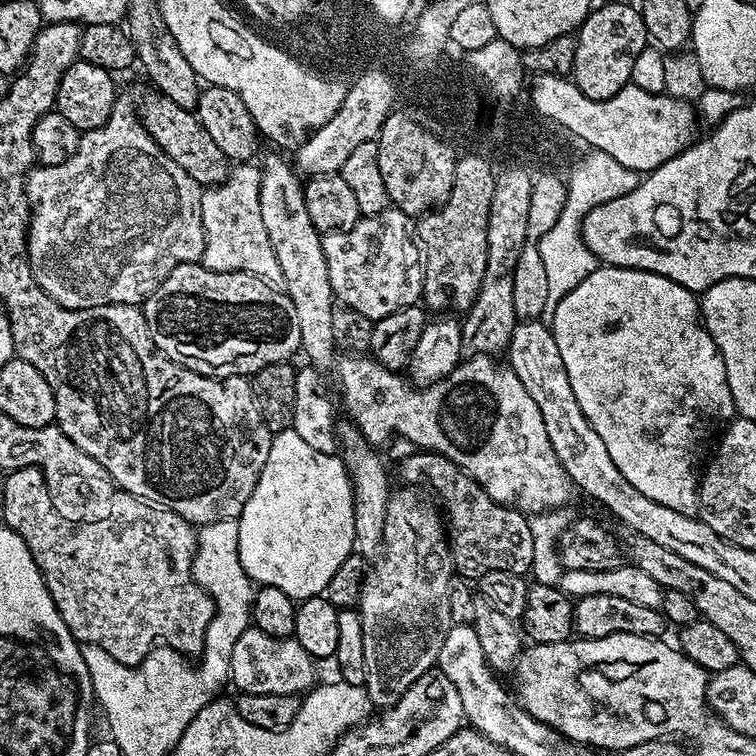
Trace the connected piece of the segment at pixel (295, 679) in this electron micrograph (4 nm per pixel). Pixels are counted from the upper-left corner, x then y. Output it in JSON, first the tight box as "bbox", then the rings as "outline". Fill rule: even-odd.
{"bbox":[230,626,317,696],"outline":[[[250,626],[234,642],[234,654],[230,654],[231,683],[240,687],[243,694],[286,694],[300,696],[307,693],[317,683],[317,665],[312,656],[302,650],[294,638],[279,640],[255,626]]]}

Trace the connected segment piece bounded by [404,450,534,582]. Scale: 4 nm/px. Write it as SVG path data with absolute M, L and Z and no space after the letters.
M413 451L413 456L404 460L408 472L424 472L428 464L440 463L436 472L444 476L440 480L440 492L444 495L446 524L450 529L452 563L455 571L460 572L469 581L479 581L481 576L490 574L490 570L506 570L510 574L527 577L534 562L534 534L529 517L516 508L494 502L490 494L474 478L462 472L457 464L442 459L437 452Z

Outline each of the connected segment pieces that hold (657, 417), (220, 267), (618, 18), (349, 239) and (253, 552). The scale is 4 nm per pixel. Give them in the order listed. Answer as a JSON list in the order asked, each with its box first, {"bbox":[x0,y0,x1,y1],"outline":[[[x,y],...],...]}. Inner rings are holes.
[{"bbox":[550,266,737,516],"outline":[[[611,266],[597,267],[566,298],[559,300],[551,309],[550,327],[554,334],[554,342],[558,342],[558,350],[562,354],[562,366],[566,366],[566,378],[570,380],[570,390],[574,390],[574,398],[578,400],[578,406],[582,408],[582,414],[590,422],[590,426],[602,438],[606,444],[606,451],[614,460],[614,466],[638,490],[652,498],[662,506],[670,506],[670,510],[678,510],[678,514],[696,516],[698,509],[698,494],[700,493],[700,482],[698,479],[698,468],[696,472],[696,455],[704,444],[704,439],[721,426],[727,425],[728,421],[737,415],[736,403],[730,394],[730,382],[726,378],[726,364],[714,338],[704,329],[700,319],[700,302],[697,293],[683,288],[678,282],[674,282],[665,276],[659,276],[653,272],[643,272],[637,268],[613,268]]]},{"bbox":[202,162,283,289],"outline":[[[252,162],[237,163],[222,183],[203,189],[202,222],[206,234],[206,246],[204,247],[202,263],[204,267],[215,272],[249,272],[262,278],[270,286],[283,289],[282,266],[278,266],[278,258],[274,258],[274,250],[270,246],[270,234],[266,232],[266,222],[262,220],[260,168],[254,165],[255,163]]]},{"bbox":[570,3,650,100],"outline":[[[635,3],[593,7],[587,18],[580,23],[575,38],[574,66],[570,79],[591,100],[609,100],[618,94],[618,90],[627,88],[632,82],[638,54],[642,54],[642,50],[650,44],[642,14]]]},{"bbox":[322,207,424,322],"outline":[[[389,207],[382,214],[365,216],[345,232],[326,232],[322,236],[322,250],[326,254],[326,270],[330,274],[332,295],[343,307],[354,310],[373,322],[394,314],[394,310],[417,303],[424,282],[422,252],[414,239],[410,218],[402,210]]]},{"bbox":[238,431,354,602],"outline":[[[294,431],[273,435],[270,454],[238,521],[238,554],[246,574],[257,585],[277,588],[299,602],[323,593],[334,572],[354,552],[352,483],[339,455],[319,452]]]}]

